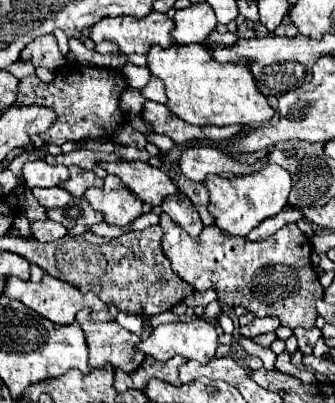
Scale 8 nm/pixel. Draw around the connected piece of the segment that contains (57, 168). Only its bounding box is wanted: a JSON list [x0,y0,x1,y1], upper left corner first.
[23,159,69,187]

